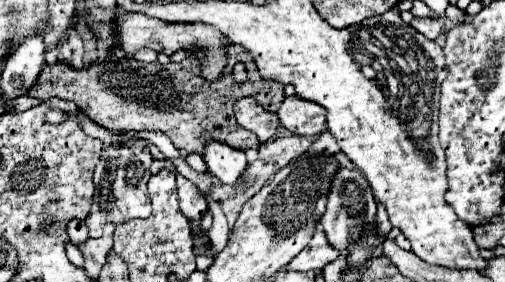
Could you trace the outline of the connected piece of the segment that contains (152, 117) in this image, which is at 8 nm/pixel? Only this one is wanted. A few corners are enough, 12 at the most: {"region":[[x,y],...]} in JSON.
{"region":[[202,60],[44,64],[28,96],[72,100],[112,132],[162,132],[202,154],[258,136],[234,102],[276,110],[276,80],[218,80]]}

